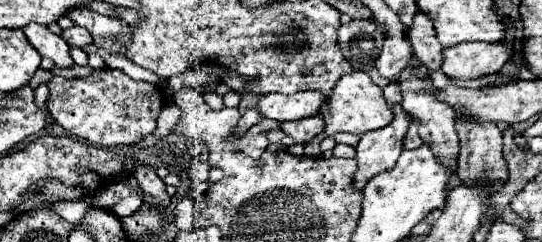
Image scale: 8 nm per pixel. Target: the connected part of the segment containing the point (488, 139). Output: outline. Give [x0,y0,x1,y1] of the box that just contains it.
[456,117,508,183]

